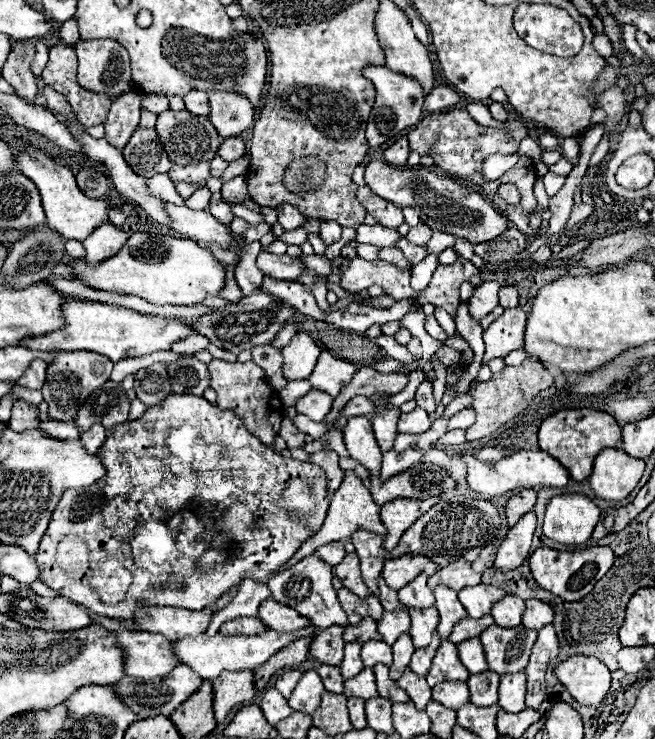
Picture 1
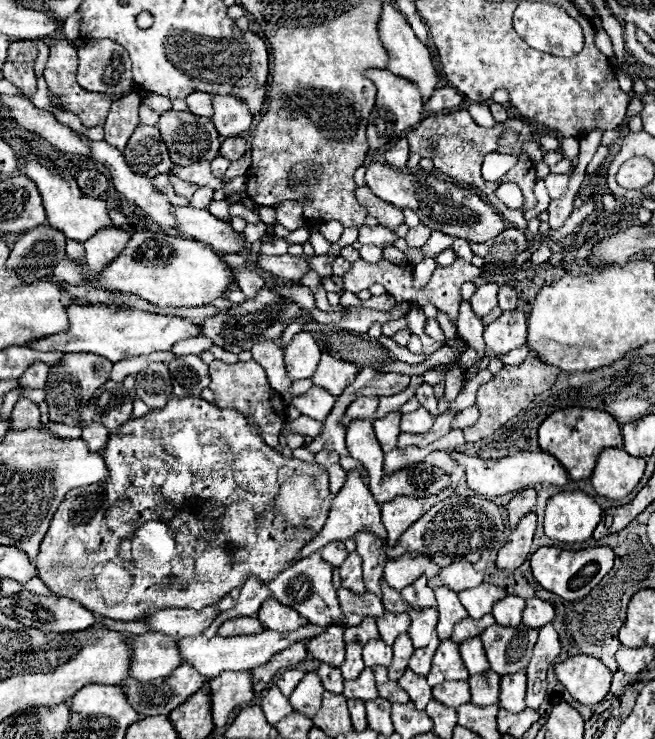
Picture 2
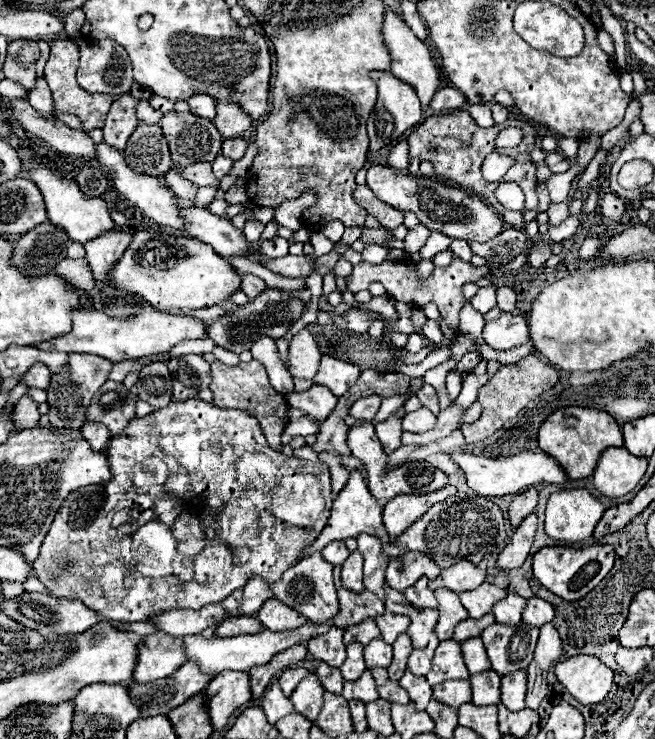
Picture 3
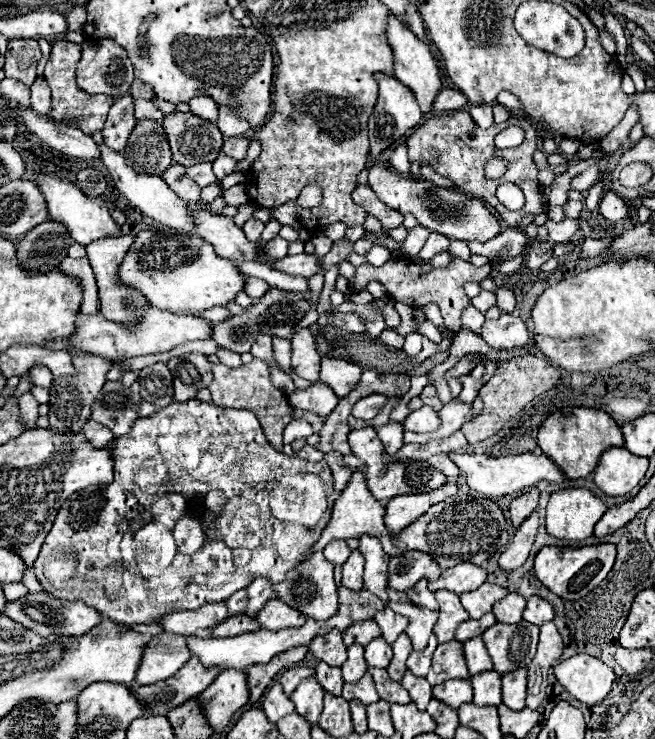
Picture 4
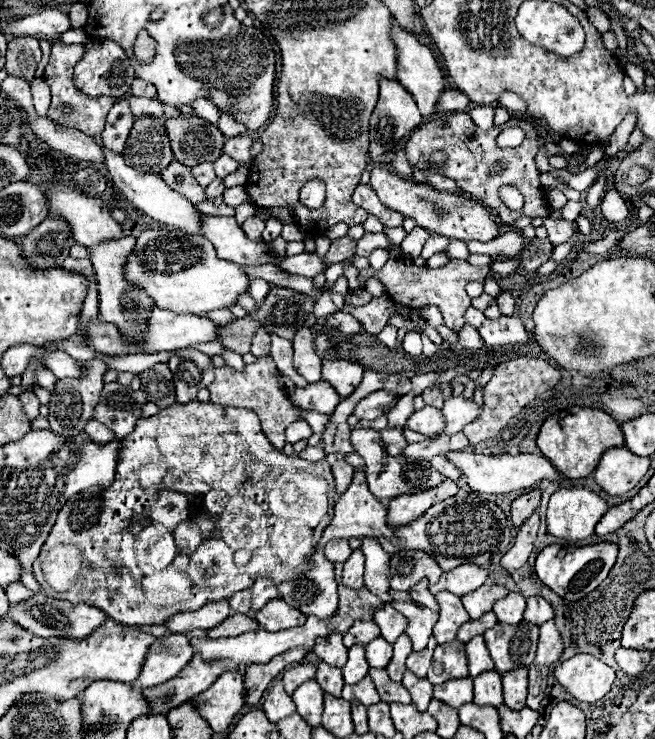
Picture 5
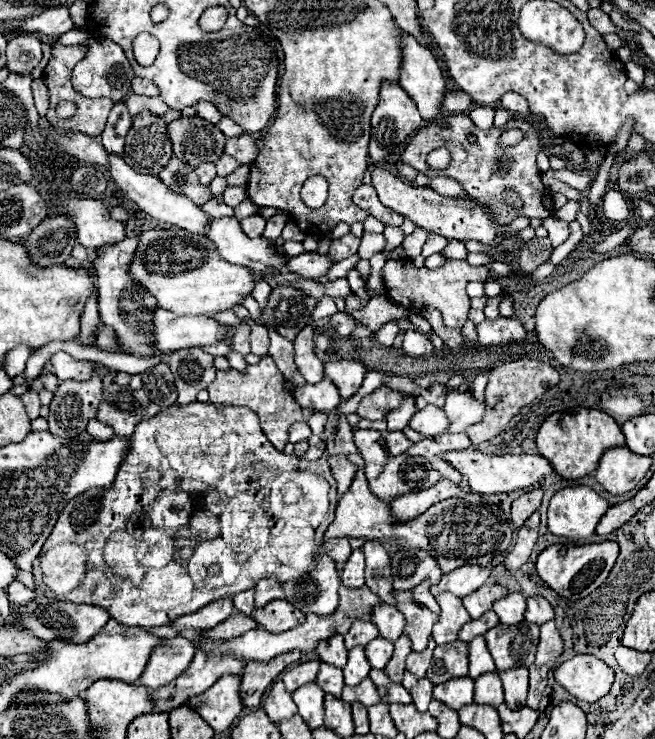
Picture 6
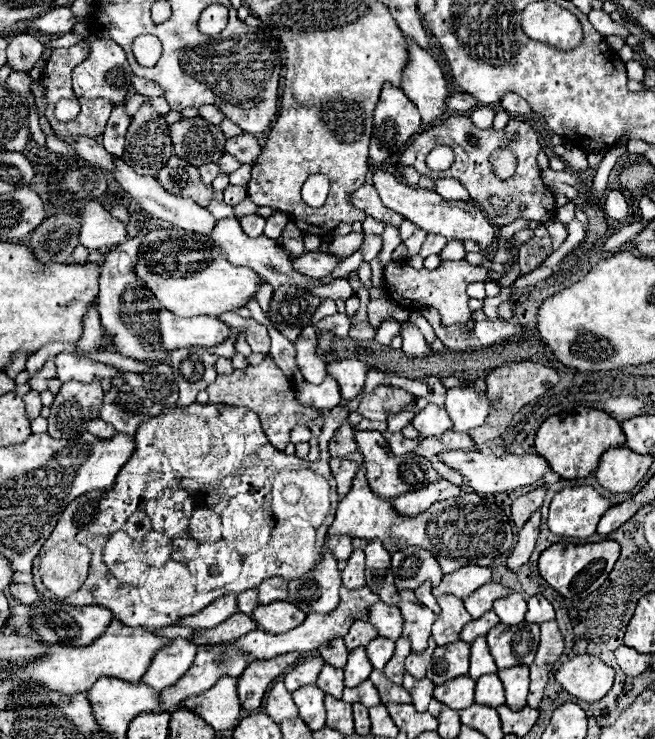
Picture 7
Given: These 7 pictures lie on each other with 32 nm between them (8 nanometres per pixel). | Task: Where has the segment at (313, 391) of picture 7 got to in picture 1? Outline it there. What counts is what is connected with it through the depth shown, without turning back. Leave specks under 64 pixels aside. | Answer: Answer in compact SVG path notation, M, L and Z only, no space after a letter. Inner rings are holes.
M312 388L306 396L296 400L296 410L308 418L312 418L314 422L322 422L326 418L326 414L332 408L334 398L322 390Z

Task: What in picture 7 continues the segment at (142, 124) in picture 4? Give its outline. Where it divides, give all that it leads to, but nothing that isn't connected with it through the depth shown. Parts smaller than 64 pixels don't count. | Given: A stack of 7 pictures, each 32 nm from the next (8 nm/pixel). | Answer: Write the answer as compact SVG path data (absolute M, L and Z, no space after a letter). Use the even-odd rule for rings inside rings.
M142 104L130 122L122 160L140 176L154 176L172 154L168 122L156 108Z

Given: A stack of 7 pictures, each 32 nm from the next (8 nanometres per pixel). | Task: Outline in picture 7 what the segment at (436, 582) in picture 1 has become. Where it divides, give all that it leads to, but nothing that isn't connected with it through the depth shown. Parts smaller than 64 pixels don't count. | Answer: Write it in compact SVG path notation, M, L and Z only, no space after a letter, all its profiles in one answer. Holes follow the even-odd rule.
M464 566L452 574L446 574L440 582L440 586L436 586L432 590L434 596L444 596L444 594L452 594L456 598L466 598L472 592L476 592L480 586L488 584L492 576L490 568L482 568L482 566Z

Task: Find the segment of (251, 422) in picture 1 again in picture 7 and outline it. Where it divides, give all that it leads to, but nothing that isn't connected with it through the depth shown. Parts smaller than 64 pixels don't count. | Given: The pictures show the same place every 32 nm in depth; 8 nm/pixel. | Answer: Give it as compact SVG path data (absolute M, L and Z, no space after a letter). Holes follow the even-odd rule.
M272 358L255 366L249 365L246 370L234 370L228 378L218 376L216 382L212 382L206 388L206 392L208 392L210 404L236 404L236 406L254 410L262 420L264 434L268 436L272 446L276 446L278 450L286 448L286 444L290 442L290 432L296 424L310 426L314 418L324 414L322 410L316 410L312 406L302 406L298 402L292 380L276 366L276 362ZM224 394L226 394L226 398L224 398Z

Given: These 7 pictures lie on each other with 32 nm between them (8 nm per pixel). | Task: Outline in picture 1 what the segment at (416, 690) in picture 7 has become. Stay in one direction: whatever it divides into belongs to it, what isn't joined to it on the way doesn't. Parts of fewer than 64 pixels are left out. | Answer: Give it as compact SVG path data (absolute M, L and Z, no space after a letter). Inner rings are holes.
M412 670L404 672L404 676L398 680L398 686L408 692L410 700L416 704L418 710L424 710L426 704L432 700L430 686L424 682L424 678L420 678L418 674L412 674Z

